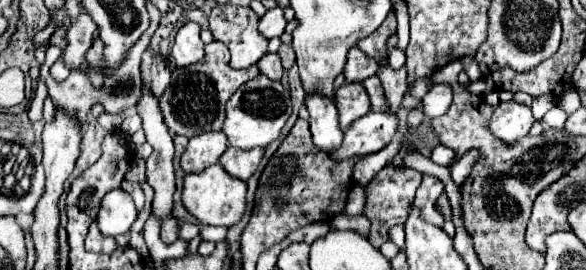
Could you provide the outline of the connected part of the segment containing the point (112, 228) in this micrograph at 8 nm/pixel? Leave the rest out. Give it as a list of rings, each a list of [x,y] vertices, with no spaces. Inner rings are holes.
[[[110,190],[100,204],[100,212],[98,212],[98,228],[104,236],[118,236],[130,230],[130,226],[136,220],[136,206],[132,196],[122,190]]]

